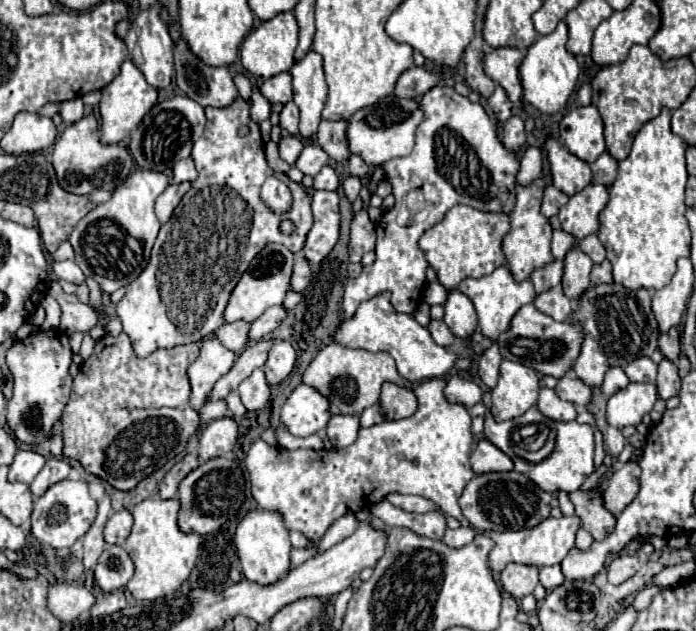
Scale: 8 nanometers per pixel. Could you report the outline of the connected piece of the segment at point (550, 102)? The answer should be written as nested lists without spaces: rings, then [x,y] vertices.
[[[559,22],[551,34],[539,36],[527,48],[527,54],[519,66],[519,78],[521,78],[521,86],[523,86],[523,102],[535,106],[543,114],[559,112],[567,104],[571,92],[577,86],[579,64],[577,64],[575,54],[571,54],[565,48],[565,44],[567,44],[567,24]]]

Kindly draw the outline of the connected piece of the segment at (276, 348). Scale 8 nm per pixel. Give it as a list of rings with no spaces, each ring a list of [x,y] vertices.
[[[277,340],[271,350],[269,350],[269,358],[263,366],[263,372],[267,376],[267,382],[271,386],[277,386],[279,382],[283,382],[295,364],[295,350],[291,346],[291,342],[287,340]]]

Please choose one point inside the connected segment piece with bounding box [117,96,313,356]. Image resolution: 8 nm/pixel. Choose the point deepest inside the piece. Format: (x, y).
(221, 223)

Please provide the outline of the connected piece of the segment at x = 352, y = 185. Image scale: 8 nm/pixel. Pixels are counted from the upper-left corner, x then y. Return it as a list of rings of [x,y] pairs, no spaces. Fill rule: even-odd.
[[[349,176],[349,178],[343,182],[343,190],[345,190],[345,196],[349,198],[349,202],[353,202],[353,200],[359,196],[361,188],[363,188],[363,182],[361,182],[361,178],[357,178],[357,176]]]

